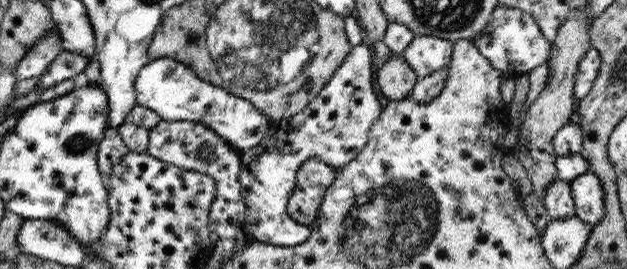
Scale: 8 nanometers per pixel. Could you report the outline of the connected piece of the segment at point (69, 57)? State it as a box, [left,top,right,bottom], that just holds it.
[37,49,89,91]

